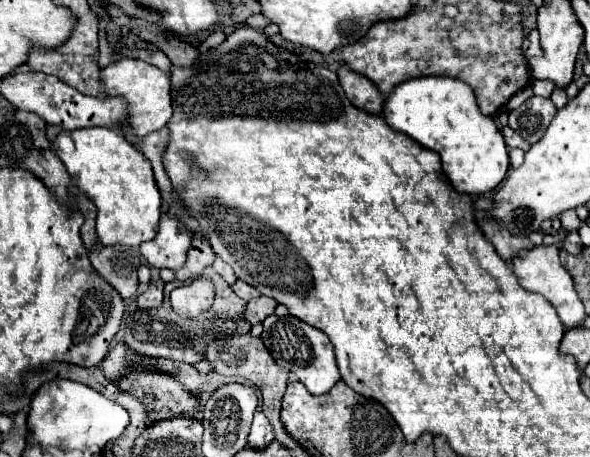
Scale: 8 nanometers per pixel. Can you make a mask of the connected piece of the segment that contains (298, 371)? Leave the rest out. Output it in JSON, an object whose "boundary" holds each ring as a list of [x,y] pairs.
{"boundary":[[[271,314],[269,318],[263,320],[261,340],[265,342],[269,354],[273,354],[277,366],[289,370],[309,390],[309,394],[313,396],[327,394],[341,380],[329,338],[321,330],[305,324],[303,320],[289,314],[287,316]]]}

